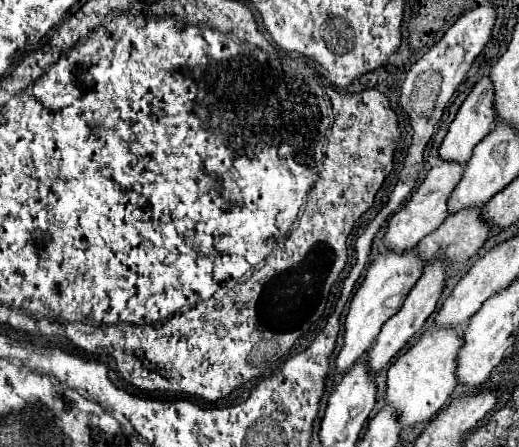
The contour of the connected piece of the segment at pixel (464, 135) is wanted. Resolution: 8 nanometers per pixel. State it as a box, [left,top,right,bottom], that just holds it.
[438,78,494,164]

